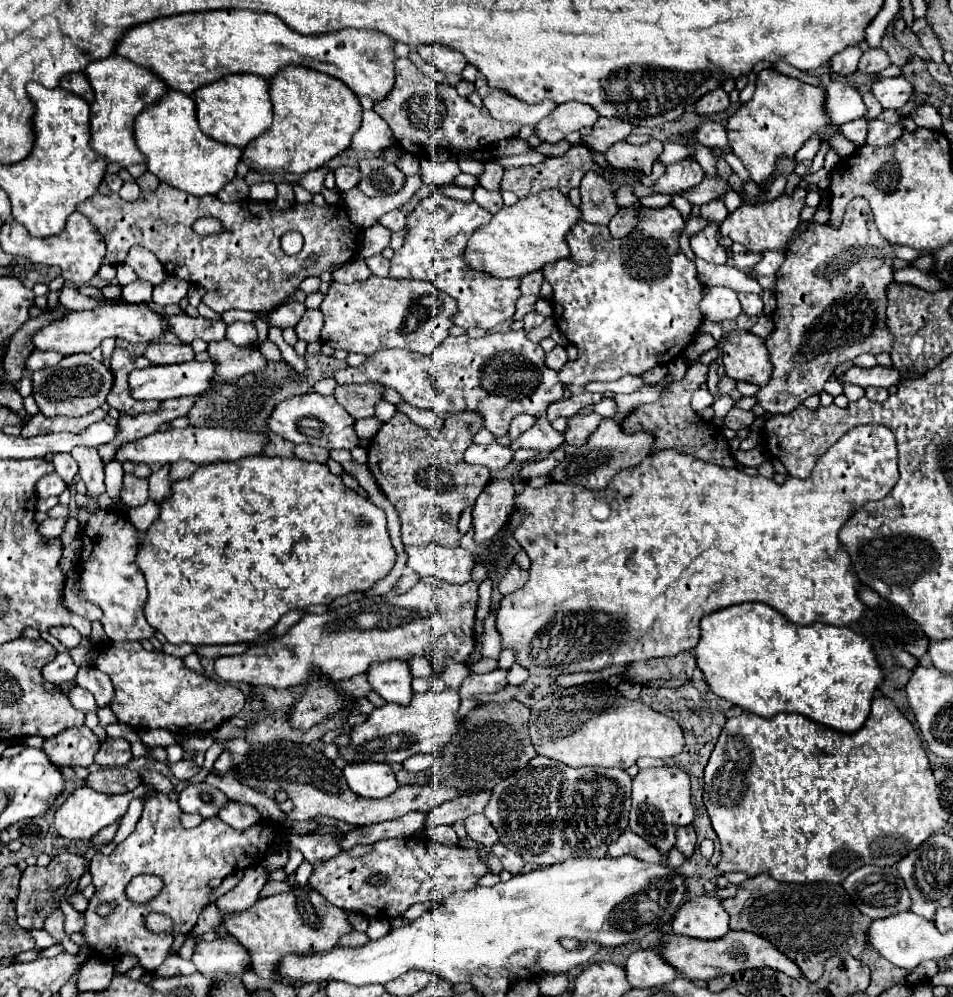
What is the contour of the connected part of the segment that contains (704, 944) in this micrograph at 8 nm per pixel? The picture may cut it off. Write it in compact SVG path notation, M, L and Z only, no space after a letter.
M727 932L721 940L689 940L685 936L663 936L661 938L661 954L669 958L671 966L681 972L689 980L711 980L723 974L735 974L749 968L773 968L787 974L793 980L799 980L803 972L793 960L789 960L783 952L779 952L769 940L749 934L749 932Z

